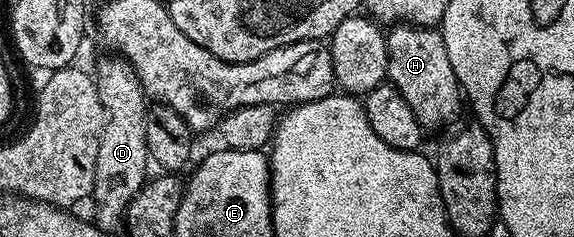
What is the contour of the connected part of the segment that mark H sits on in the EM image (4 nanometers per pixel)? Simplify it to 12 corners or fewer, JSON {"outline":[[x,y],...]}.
{"outline":[[436,28],[388,30],[388,84],[422,127],[463,106]]}

